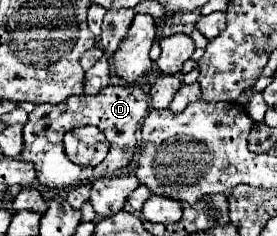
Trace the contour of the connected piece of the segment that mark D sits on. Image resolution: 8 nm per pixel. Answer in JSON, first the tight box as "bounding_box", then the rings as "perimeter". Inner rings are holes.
{"bounding_box":[22,85,148,189],"perimeter":[[[108,85],[98,95],[68,97],[68,101],[62,101],[60,105],[36,105],[34,111],[28,113],[28,123],[24,125],[22,159],[34,163],[36,177],[42,185],[56,187],[56,189],[76,187],[90,179],[112,175],[114,171],[126,167],[132,161],[136,143],[138,143],[136,131],[140,129],[146,115],[148,115],[148,95],[136,85]],[[80,125],[96,125],[112,143],[112,149],[106,161],[94,169],[74,165],[66,157],[62,147],[64,133]]]}

